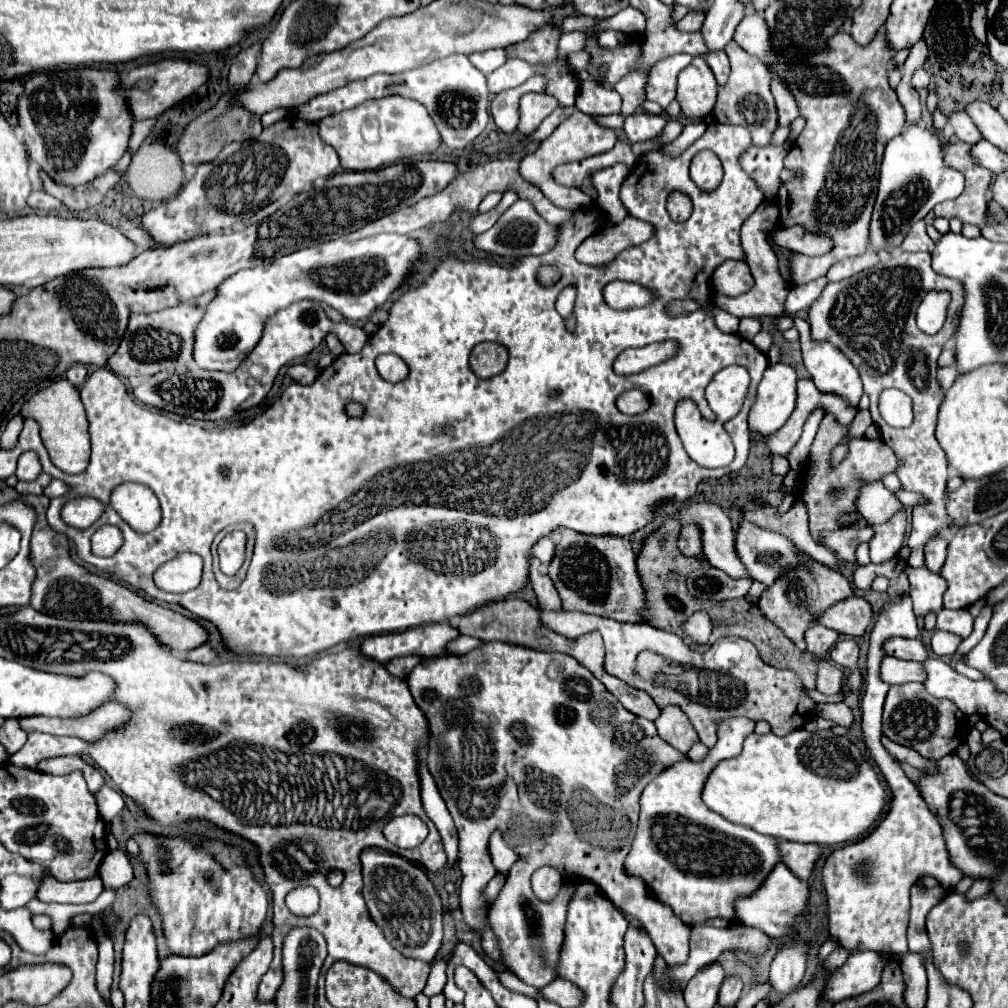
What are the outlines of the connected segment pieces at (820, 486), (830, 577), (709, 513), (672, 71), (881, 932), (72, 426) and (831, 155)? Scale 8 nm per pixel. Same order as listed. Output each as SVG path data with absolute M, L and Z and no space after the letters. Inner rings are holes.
M826 414L824 420L820 422L818 434L812 442L810 448L810 456L804 462L802 468L802 484L800 484L800 492L796 496L796 500L800 500L806 510L808 510L808 528L810 528L810 536L822 544L822 532L834 532L840 530L838 520L846 514L856 512L856 496L860 496L860 488L864 484L870 482L880 482L886 474L896 472L896 468L900 468L900 458L892 452L892 448L888 448L882 440L870 440L870 438L848 438L850 426L842 426L834 416ZM848 438L848 454L844 456L844 460L840 464L832 464L832 450L844 440ZM838 488L842 490L842 494L838 498L832 498L830 492Z
M812 562L810 570L796 568L796 570L786 572L784 576L780 576L776 580L776 584L770 586L762 594L758 606L768 620L772 620L774 624L778 624L782 628L786 638L790 638L800 650L806 650L804 632L808 628L812 628L818 622L818 616L822 616L832 604L846 600L850 596L854 596L854 588L838 570Z
M708 502L692 504L680 512L680 522L696 522L704 528L704 554L714 568L732 578L750 578L748 570L736 556L736 528L732 526L726 510Z
M676 54L668 60L656 62L648 70L648 82L646 82L646 98L652 102L658 102L663 109L674 100L676 92L676 78L680 70L684 70L692 62L692 56L688 54Z
M910 596L888 604L874 622L868 650L866 692L862 698L864 740L872 760L880 766L892 790L890 812L870 836L848 844L828 856L824 864L824 886L828 894L830 934L840 940L840 946L854 952L874 950L886 954L904 954L908 952L906 928L910 914L910 888L914 886L916 878L924 874L934 876L940 886L950 892L962 880L962 874L948 860L946 842L942 838L936 816L930 812L916 786L906 778L900 764L886 752L886 748L882 748L880 742L882 706L890 688L884 680L880 680L880 662L886 656L884 642L890 638L920 638L920 628L912 612Z
M58 380L48 388L34 394L22 408L22 418L32 418L40 424L40 436L50 454L54 466L58 466L66 474L80 474L86 470L90 460L90 436L88 436L88 420L78 394L78 388L68 380Z
M746 14L736 28L734 40L748 54L758 56L772 74L788 82L802 116L808 120L784 159L784 165L798 172L800 178L780 186L780 222L784 228L802 224L806 230L830 234L834 248L820 258L792 254L794 274L790 282L804 284L826 276L828 268L844 256L858 256L868 248L868 228L884 146L906 126L904 108L888 84L886 68L892 52L884 48L884 30L868 46L860 46L850 34L838 32L828 40L828 50L808 56L806 62L790 62L772 48L768 26L760 14Z

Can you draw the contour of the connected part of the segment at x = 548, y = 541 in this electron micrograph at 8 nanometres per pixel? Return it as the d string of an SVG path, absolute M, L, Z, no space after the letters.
M546 536L546 538L538 540L538 544L534 546L534 556L536 556L544 566L548 566L548 564L552 562L554 546L556 546L556 542L554 542L554 540L556 540L554 536Z

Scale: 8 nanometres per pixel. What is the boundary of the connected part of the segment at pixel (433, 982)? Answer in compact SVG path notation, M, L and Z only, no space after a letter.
M446 952L440 960L434 962L432 972L430 972L430 978L428 978L428 984L426 984L426 988L424 988L424 994L426 994L428 998L442 992L442 988L444 988L444 984L446 984L446 964L448 964L450 958L452 958L452 952Z

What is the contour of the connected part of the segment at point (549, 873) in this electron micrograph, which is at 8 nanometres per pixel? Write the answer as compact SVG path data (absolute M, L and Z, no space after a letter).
M542 866L533 873L531 887L540 900L552 900L562 888L562 876L552 866Z

